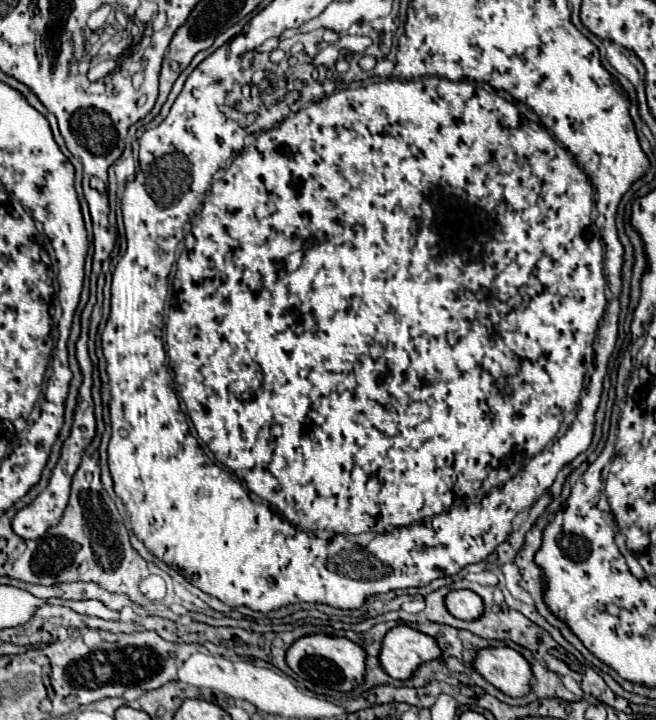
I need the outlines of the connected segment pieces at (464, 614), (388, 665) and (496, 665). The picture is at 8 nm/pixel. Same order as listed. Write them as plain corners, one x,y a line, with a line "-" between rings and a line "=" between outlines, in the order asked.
452,590
444,598
446,610
460,620
474,620
484,610
482,598
470,590
=
400,624
386,632
378,660
388,676
406,680
412,676
412,670
418,664
434,660
438,656
440,648
432,636
=
488,646
476,650
472,668
508,696
524,696
530,682
530,664
508,646

